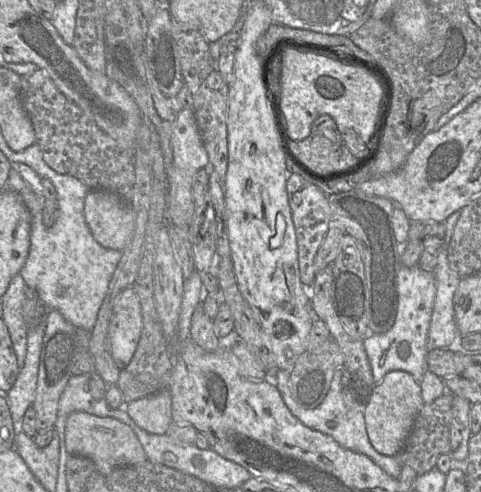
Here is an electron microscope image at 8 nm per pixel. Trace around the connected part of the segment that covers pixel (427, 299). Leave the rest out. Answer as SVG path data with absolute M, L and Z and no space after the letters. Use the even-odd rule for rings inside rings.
M402 265L397 276L398 306L392 327L382 334L368 334L363 345L368 356L375 384L394 370L410 373L420 384L427 371L427 337L436 295L433 272L425 271L419 266Z

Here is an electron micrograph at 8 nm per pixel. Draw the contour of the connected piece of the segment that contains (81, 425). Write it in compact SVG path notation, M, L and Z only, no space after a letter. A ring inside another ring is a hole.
M82 411L73 412L67 418L65 447L69 455L90 459L102 475L110 474L117 467L138 465L147 460L141 443L128 425L114 418L98 417Z

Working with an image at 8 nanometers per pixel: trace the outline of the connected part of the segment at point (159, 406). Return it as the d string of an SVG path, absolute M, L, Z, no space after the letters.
M168 389L139 398L126 405L125 411L138 427L156 434L166 434L172 422L172 398Z

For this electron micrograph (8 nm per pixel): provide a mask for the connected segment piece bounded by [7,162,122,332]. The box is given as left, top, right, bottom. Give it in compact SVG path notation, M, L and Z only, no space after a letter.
M46 162L32 169L53 183L57 192L58 217L51 227L44 225L45 197L36 195L12 166L7 188L21 197L31 216L29 254L19 274L26 285L37 292L48 310L57 310L72 325L91 332L122 251L105 248L94 239L84 214L85 198L90 191L84 182L56 172Z

